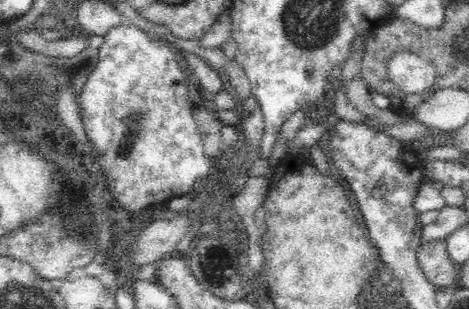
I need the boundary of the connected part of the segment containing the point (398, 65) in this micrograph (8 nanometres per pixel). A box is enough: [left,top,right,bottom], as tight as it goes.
[386,52,438,95]

